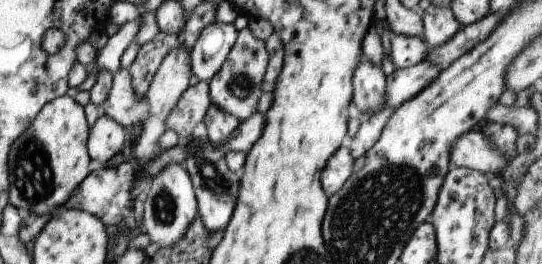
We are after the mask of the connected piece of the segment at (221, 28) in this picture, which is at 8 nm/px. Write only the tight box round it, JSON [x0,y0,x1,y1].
[190,23,237,81]

